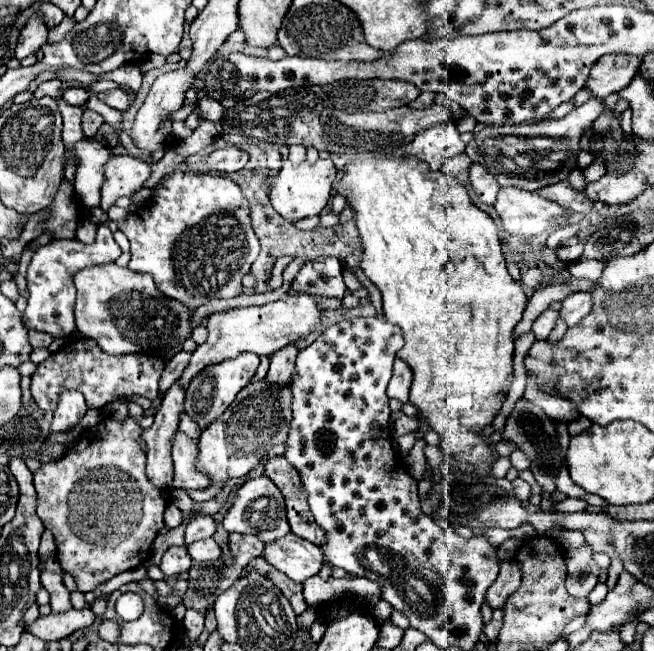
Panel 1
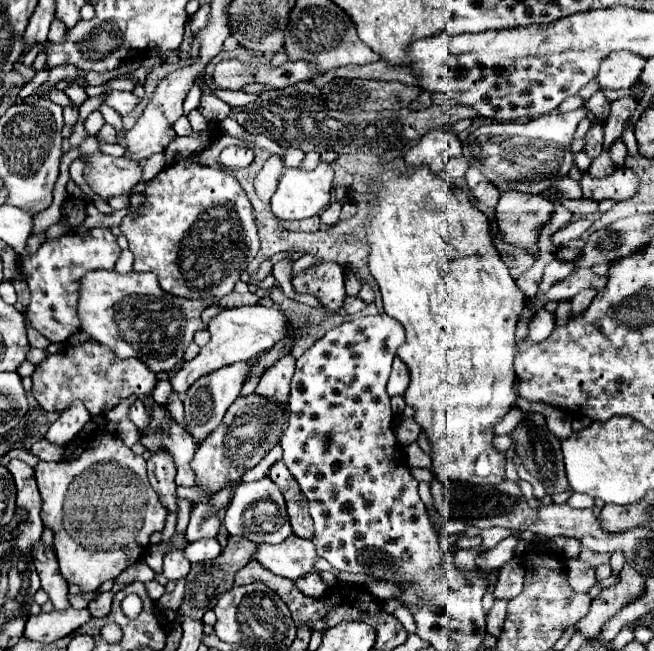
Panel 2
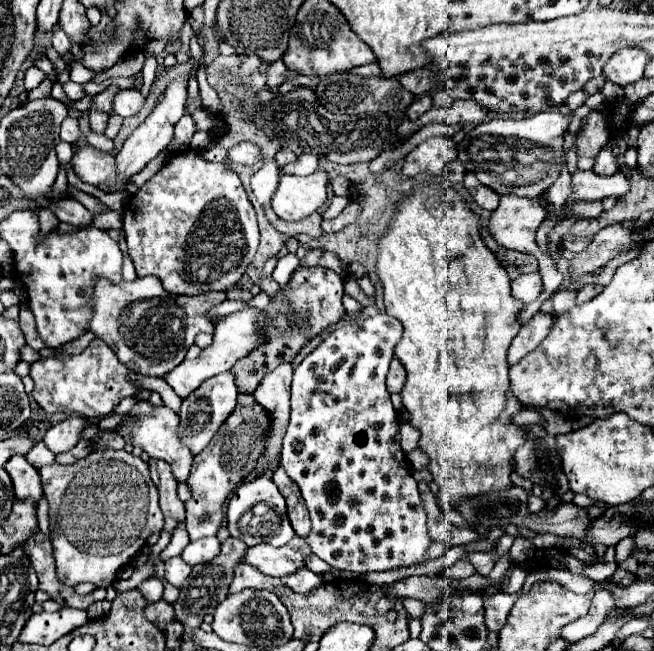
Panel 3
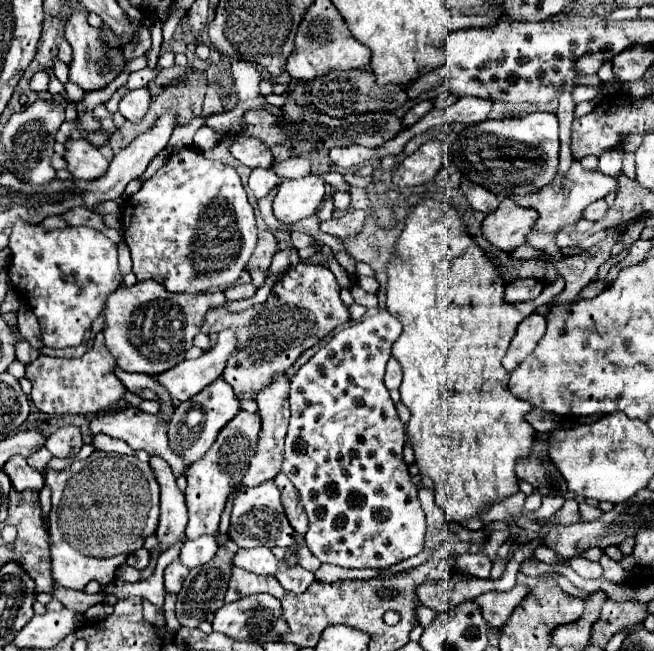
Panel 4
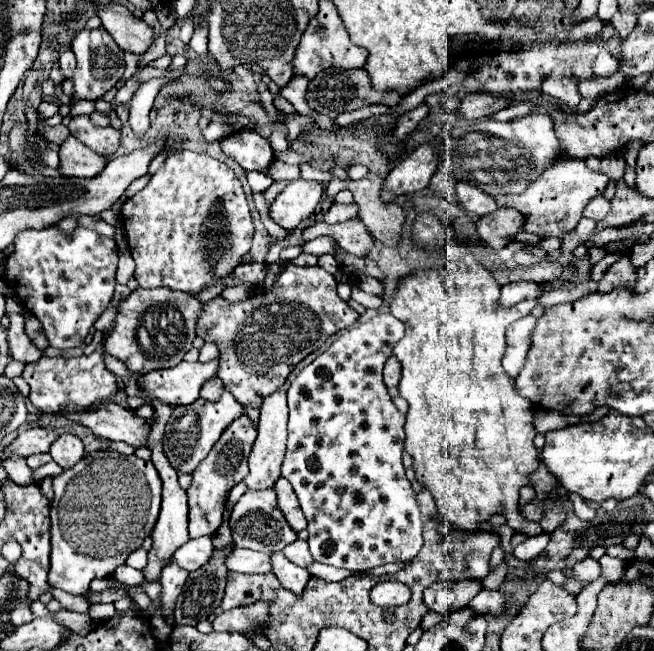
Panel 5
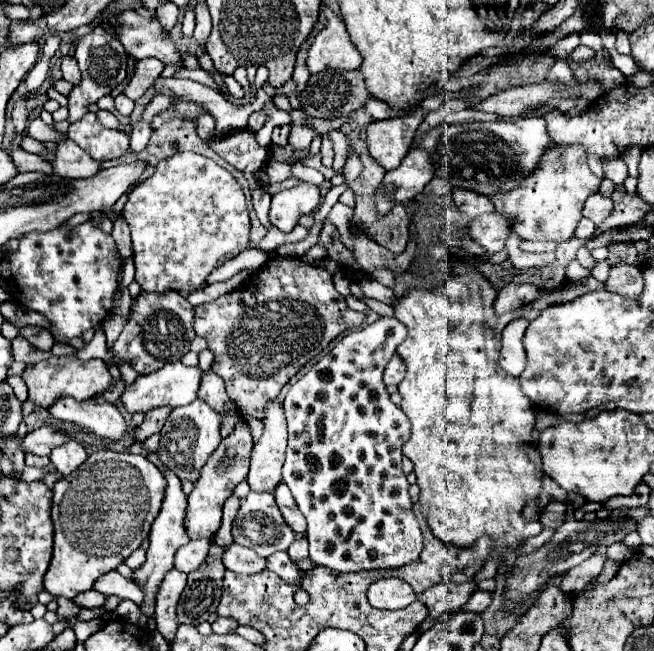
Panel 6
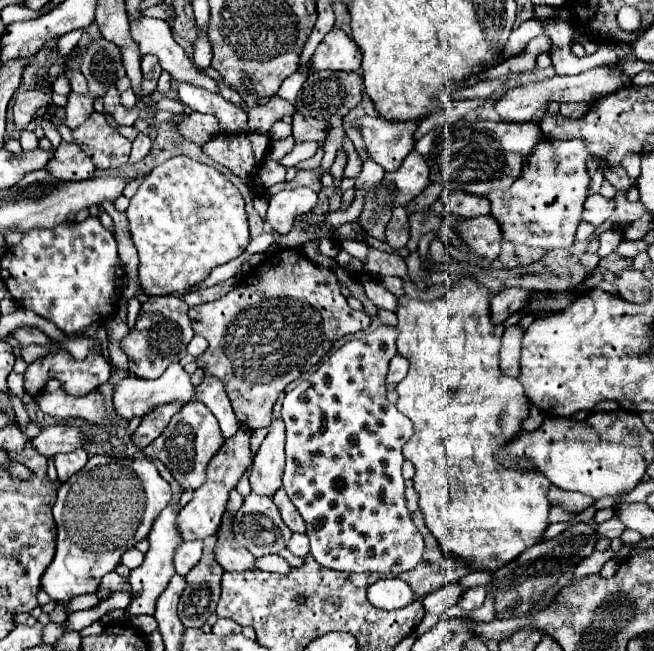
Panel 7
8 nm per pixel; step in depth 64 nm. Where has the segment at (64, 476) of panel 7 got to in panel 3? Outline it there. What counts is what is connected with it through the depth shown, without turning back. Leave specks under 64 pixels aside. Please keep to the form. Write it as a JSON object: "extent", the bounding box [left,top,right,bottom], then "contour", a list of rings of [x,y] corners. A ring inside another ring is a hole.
{"extent":[44,416,86,454],"contour":[[[72,416],[70,420],[64,420],[64,422],[56,424],[56,426],[52,426],[44,436],[44,444],[54,454],[68,452],[80,442],[84,426],[86,426],[86,420],[82,416]]]}

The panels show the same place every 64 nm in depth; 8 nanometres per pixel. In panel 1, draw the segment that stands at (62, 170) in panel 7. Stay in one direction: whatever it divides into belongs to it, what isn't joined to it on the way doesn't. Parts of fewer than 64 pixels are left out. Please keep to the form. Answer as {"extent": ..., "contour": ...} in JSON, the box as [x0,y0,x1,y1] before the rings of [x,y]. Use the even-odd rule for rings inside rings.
{"extent":[100,156,150,210],"contour":[[[112,156],[112,160],[104,164],[104,184],[100,188],[102,210],[108,210],[118,198],[138,192],[150,174],[148,162],[132,156]]]}

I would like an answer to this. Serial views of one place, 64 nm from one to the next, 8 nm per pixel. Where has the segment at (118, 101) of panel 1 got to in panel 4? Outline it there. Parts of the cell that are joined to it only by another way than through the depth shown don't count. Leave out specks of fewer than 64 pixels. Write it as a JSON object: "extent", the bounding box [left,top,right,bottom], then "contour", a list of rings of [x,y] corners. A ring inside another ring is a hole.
{"extent":[120,86,152,124],"contour":[[[144,86],[144,88],[138,88],[138,90],[130,90],[126,94],[126,98],[120,100],[120,112],[124,114],[126,120],[138,124],[146,116],[150,100],[152,100],[152,88],[150,86]]]}

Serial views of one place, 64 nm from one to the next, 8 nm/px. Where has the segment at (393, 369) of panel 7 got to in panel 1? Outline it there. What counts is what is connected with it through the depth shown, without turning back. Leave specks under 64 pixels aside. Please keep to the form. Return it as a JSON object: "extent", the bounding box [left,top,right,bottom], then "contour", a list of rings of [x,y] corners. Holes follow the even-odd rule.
{"extent":[388,358,412,402],"contour":[[[400,358],[394,360],[394,374],[390,378],[388,384],[388,398],[398,398],[400,402],[408,402],[408,390],[412,384],[412,372],[410,366],[406,362],[402,362]]]}

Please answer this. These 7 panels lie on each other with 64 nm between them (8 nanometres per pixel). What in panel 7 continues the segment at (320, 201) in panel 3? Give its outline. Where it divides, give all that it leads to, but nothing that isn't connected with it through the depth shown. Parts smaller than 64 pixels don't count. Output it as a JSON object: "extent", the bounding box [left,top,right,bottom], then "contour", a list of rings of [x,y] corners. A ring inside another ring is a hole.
{"extent":[266,188,318,234],"contour":[[[310,188],[282,190],[270,198],[266,222],[270,224],[272,230],[280,234],[288,234],[292,230],[294,220],[302,214],[312,212],[316,202],[318,202],[318,196]]]}

